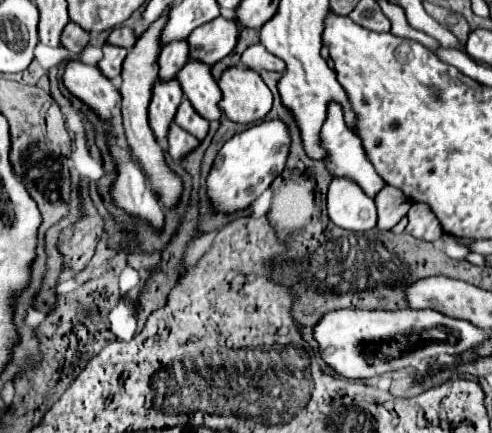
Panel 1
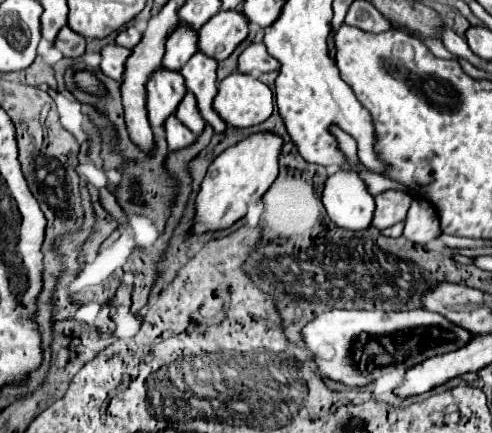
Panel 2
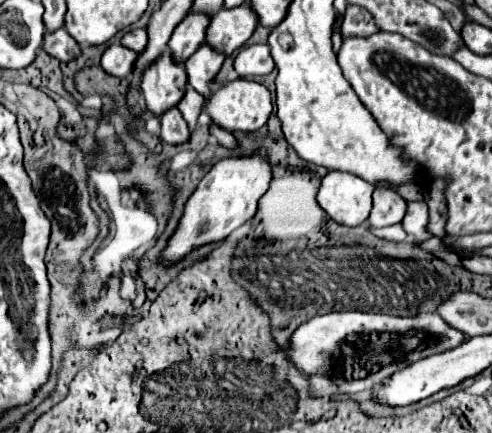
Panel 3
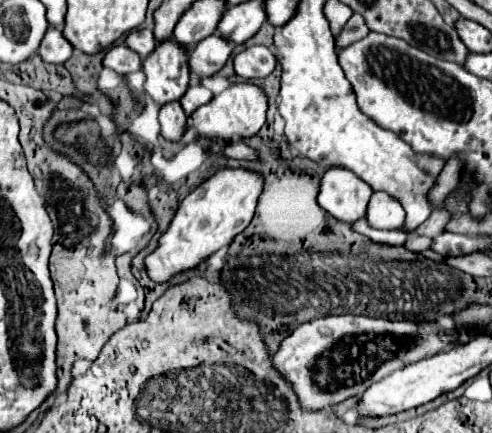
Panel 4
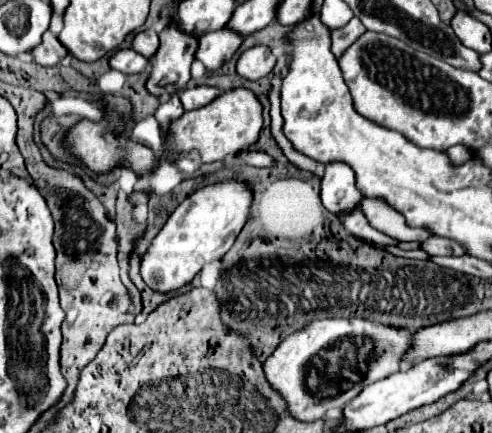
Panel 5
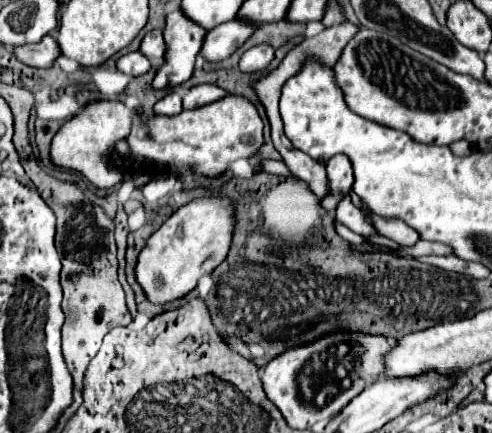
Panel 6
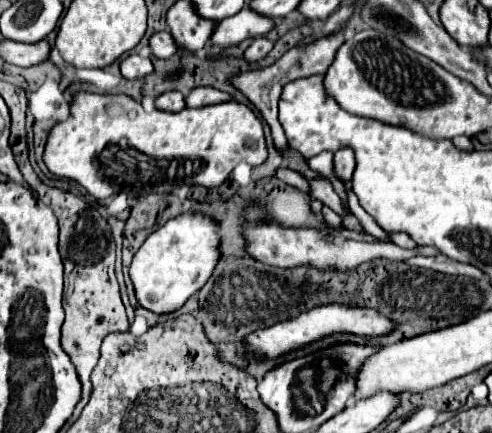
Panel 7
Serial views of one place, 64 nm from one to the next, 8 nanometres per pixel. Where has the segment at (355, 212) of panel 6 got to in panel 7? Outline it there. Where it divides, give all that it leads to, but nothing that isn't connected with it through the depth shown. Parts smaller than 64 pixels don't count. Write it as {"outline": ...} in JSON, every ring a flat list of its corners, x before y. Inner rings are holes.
{"outline":[[323,151,320,154,310,158,307,163,308,166,325,177,327,177,338,194,342,196,342,200,346,202,346,194,342,192,344,190,344,184,333,173,333,153,331,151]]}

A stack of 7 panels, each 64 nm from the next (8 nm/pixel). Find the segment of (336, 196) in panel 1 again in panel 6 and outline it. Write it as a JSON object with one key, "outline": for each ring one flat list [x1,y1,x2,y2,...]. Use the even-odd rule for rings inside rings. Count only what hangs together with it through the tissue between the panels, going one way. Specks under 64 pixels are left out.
{"outline":[[338,154,338,156,332,156,332,160,328,160,326,172,328,172,328,176,330,176,332,194,328,194,324,200,320,201,320,204,324,210,334,212,336,206,338,206,338,202,342,200,342,196,348,194,350,188,352,188,352,182,354,182,352,164,350,164,348,156]]}

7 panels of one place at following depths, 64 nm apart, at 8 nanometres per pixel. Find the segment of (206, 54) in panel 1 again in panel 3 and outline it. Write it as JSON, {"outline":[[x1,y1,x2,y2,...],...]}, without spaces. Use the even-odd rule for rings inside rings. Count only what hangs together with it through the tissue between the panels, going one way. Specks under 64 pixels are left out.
{"outline":[[244,2,236,8,222,8,208,26,206,42,224,54,232,54,240,48,256,30,258,16,254,16,250,2]]}

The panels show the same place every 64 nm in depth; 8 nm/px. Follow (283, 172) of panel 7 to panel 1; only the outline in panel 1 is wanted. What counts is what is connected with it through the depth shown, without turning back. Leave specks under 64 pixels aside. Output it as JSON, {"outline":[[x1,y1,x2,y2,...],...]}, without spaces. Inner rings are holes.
{"outline":[[188,60,186,66,176,74,176,78,180,80,184,94,188,96,188,100,202,118,206,118,208,122,222,120,222,112,218,108,222,92,208,64,200,60]]}

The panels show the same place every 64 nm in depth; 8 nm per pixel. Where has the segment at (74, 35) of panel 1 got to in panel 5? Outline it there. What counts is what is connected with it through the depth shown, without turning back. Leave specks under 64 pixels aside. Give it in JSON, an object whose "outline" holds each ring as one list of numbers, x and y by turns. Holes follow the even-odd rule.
{"outline":[[48,30,48,32,44,34,44,38,42,38,42,44,36,46,36,48,32,48,30,54,32,54,34,62,40,64,40,66,56,66,68,52,66,52,66,48,60,44,60,40]]}

